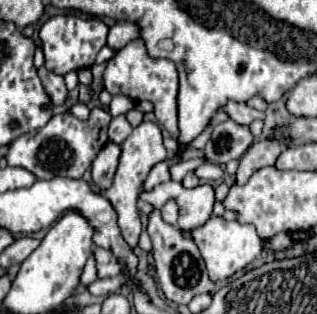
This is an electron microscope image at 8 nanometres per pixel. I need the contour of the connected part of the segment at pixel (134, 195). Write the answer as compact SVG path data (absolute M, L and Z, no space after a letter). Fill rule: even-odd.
M142 121L132 133L130 137L122 143L122 155L120 155L120 163L118 163L118 169L116 169L116 175L114 175L114 181L112 185L104 191L104 197L112 203L112 207L116 209L118 213L118 225L120 225L120 231L122 231L122 237L128 245L136 247L138 245L138 235L142 231L142 225L140 225L140 217L138 217L138 207L136 207L136 201L138 201L138 193L142 189L142 183L144 179L148 177L150 169L168 159L170 153L166 151L166 147L162 145L162 131L156 123L150 123L150 121Z

